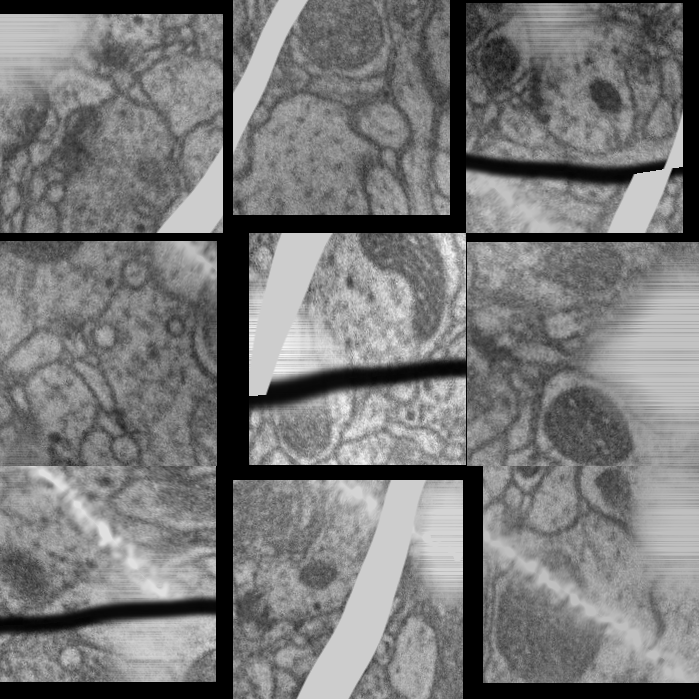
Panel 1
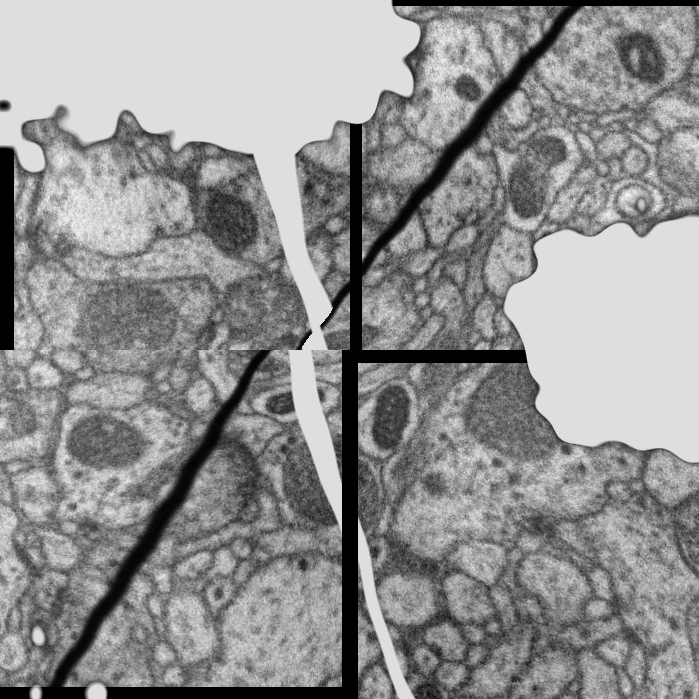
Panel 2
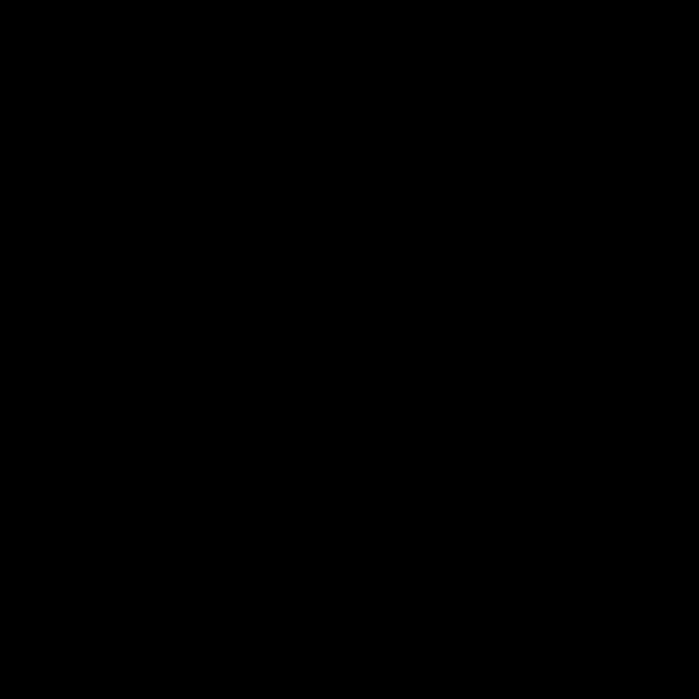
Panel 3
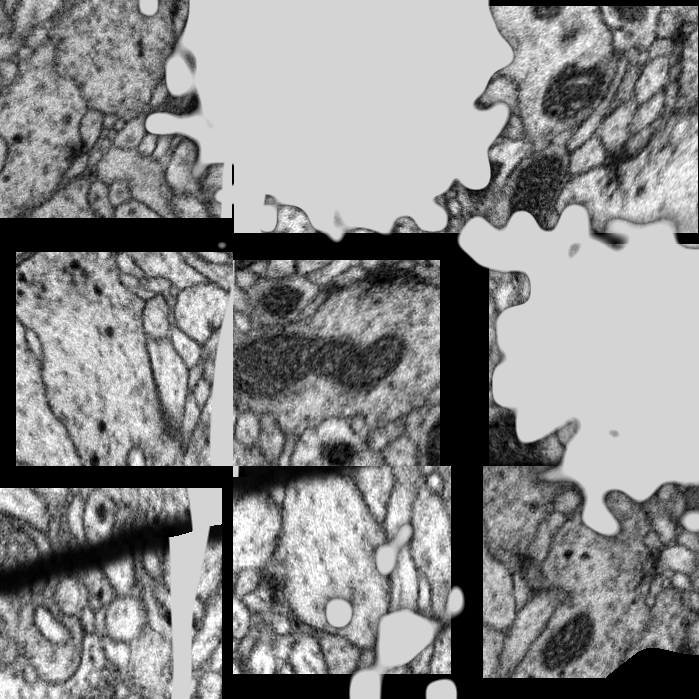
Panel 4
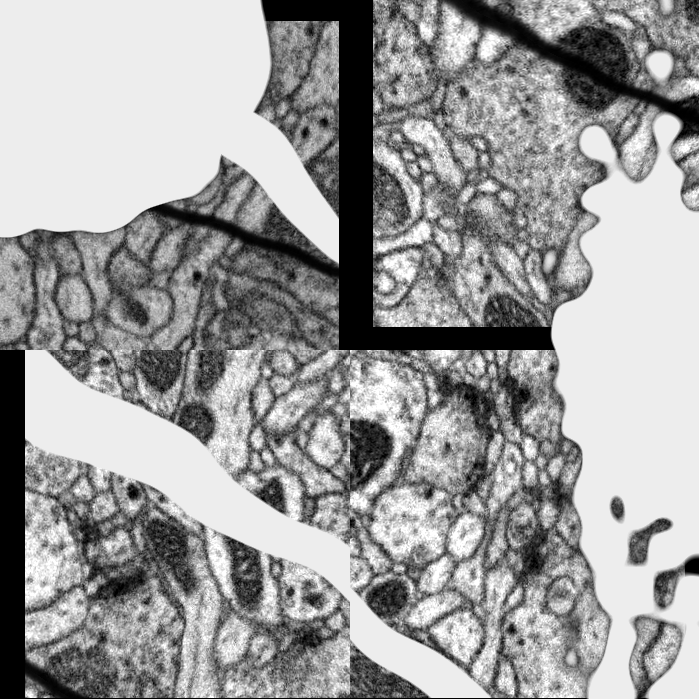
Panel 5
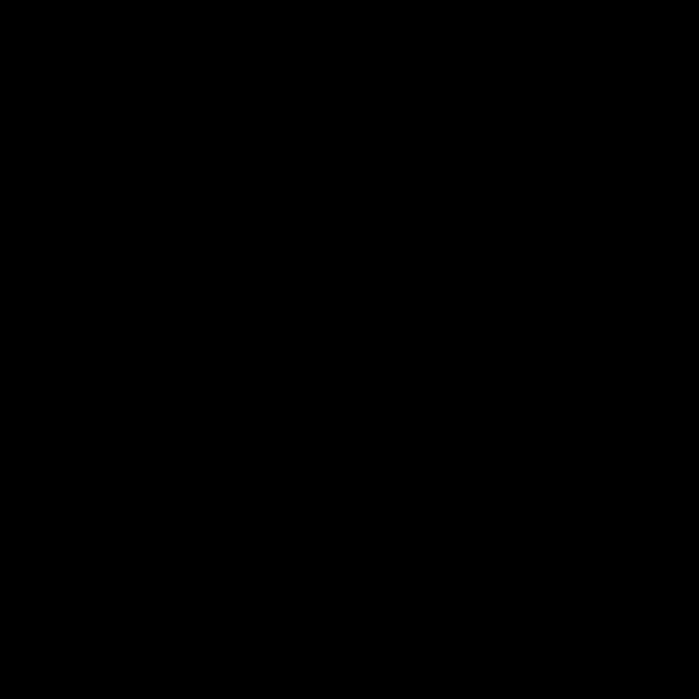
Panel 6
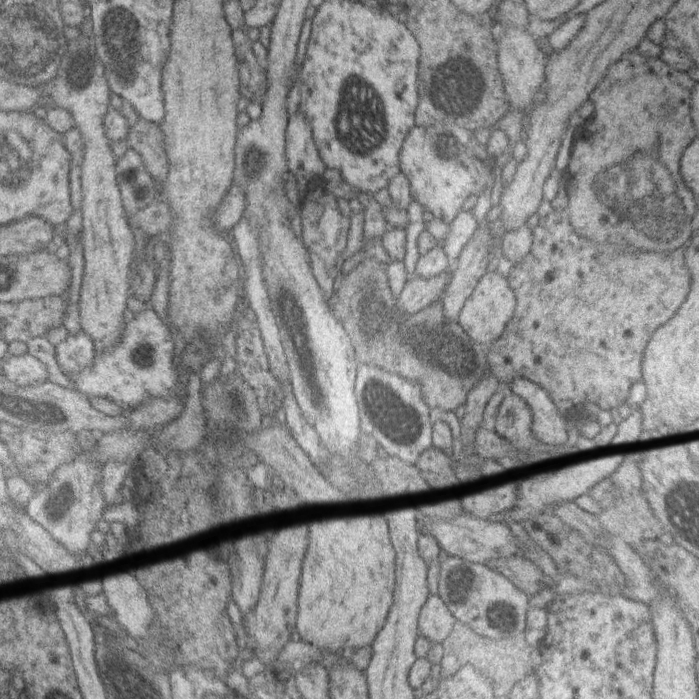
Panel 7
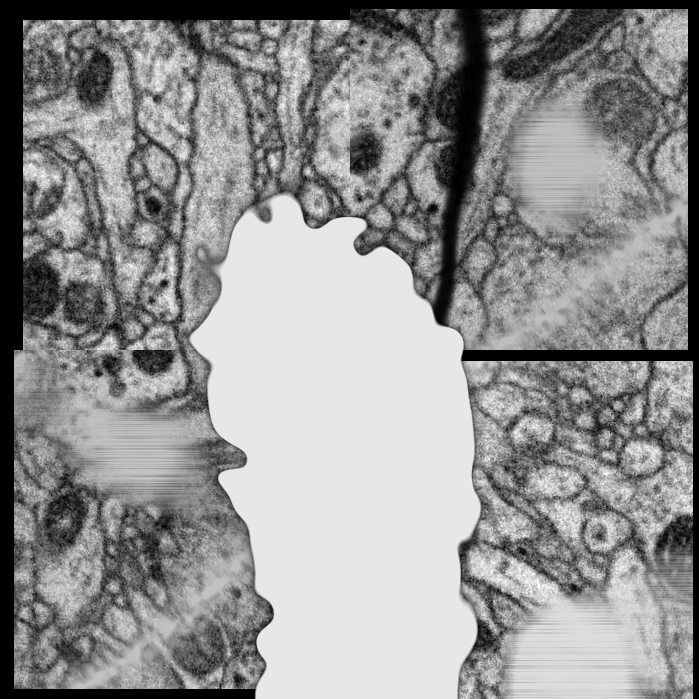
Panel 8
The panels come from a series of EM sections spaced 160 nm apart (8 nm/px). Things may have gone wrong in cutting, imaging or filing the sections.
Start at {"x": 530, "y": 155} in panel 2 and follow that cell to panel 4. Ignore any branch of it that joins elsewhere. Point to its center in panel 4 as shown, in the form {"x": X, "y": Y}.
{"x": 190, "y": 210}

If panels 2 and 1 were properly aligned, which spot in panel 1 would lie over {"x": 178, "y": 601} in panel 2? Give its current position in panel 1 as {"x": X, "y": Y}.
{"x": 202, "y": 151}

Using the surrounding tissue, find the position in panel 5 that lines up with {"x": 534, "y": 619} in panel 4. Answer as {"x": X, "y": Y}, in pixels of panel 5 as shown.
{"x": 537, "y": 297}

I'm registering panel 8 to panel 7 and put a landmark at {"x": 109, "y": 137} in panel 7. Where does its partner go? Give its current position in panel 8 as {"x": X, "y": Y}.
{"x": 129, "y": 165}

